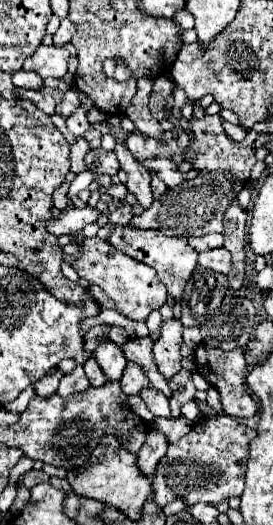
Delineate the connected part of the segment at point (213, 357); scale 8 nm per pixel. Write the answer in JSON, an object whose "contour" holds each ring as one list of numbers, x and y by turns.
{"contour":[[197,346,195,348,195,364,199,374,221,392,221,402,223,402,223,410,229,416,237,416,237,418,249,418,257,414,257,402,253,400,253,396,247,390,247,362,245,362,245,354,241,348,235,348,231,352,223,352,217,348,207,348,207,346]]}

